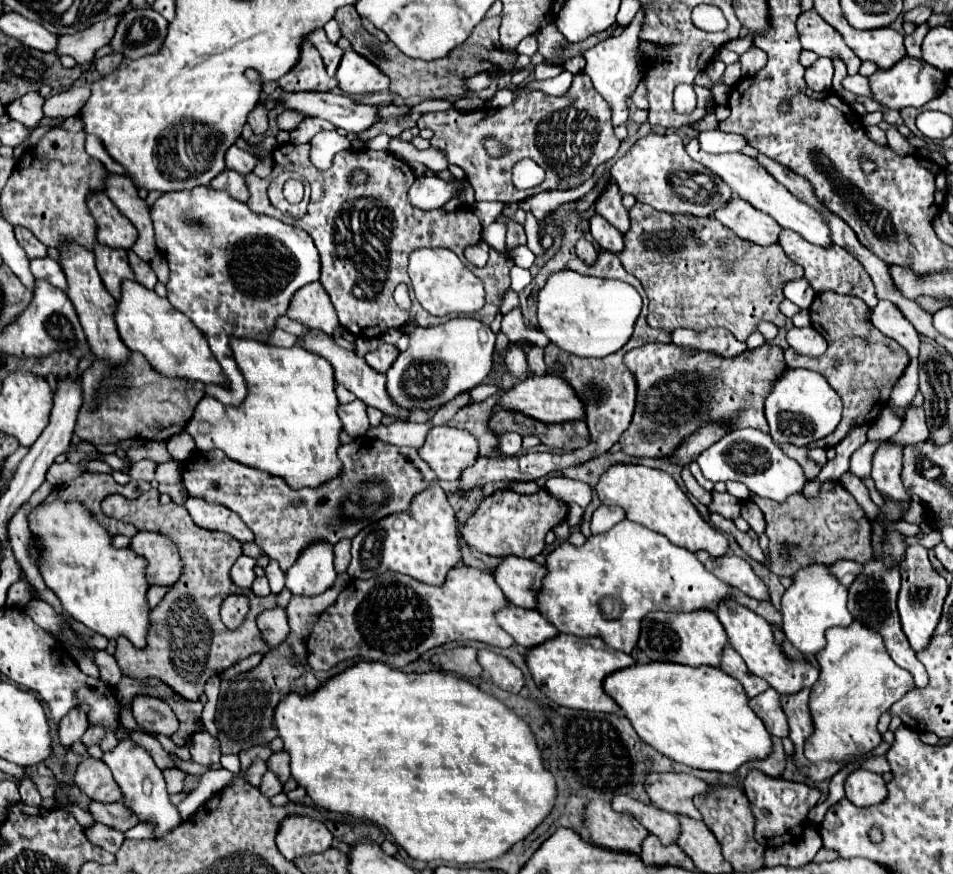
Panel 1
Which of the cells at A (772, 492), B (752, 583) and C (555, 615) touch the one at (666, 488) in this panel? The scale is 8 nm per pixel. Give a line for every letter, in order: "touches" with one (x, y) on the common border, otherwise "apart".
A: apart
B: touches (708, 553)
C: touches (660, 534)

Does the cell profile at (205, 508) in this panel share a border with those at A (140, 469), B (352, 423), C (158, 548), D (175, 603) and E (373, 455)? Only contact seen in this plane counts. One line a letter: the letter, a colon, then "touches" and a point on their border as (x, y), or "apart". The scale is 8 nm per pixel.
A: apart
B: apart
C: apart
D: touches (209, 528)
E: touches (229, 509)

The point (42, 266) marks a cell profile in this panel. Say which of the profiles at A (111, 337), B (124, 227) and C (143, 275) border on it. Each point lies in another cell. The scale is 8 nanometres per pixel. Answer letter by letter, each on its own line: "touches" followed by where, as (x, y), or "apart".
A: touches (63, 273)
B: apart
C: apart

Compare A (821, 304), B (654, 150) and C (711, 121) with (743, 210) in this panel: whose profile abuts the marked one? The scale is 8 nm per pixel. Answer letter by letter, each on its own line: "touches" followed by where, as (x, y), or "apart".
A: apart
B: touches (721, 206)
C: apart

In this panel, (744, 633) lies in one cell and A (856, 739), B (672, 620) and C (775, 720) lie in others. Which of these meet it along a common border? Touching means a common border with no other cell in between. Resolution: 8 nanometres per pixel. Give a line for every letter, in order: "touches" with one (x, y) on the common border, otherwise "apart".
A: touches (817, 678)
B: touches (722, 626)
C: touches (775, 690)

